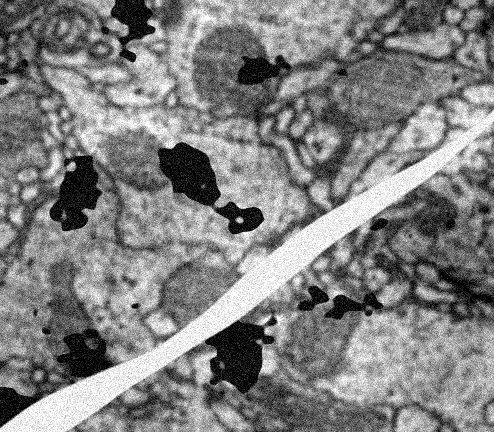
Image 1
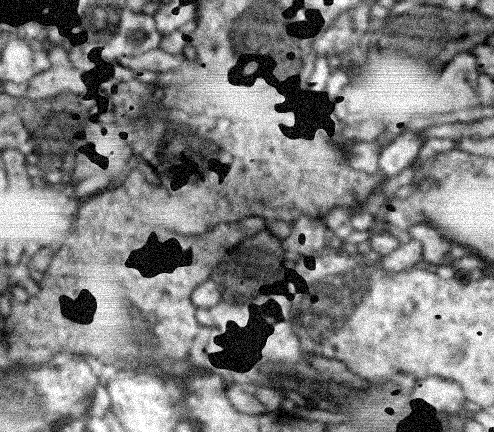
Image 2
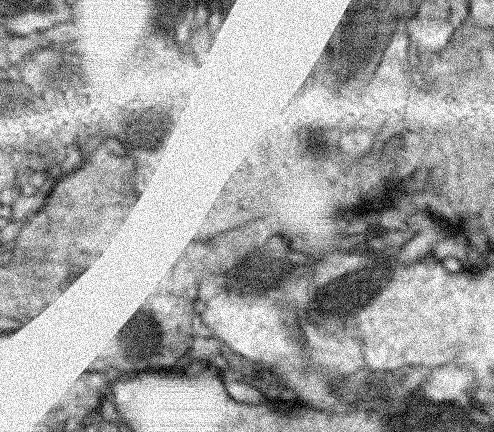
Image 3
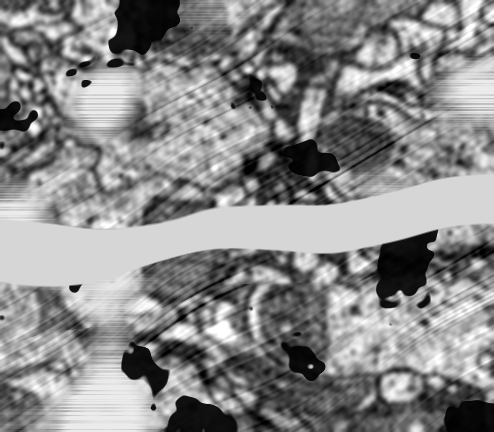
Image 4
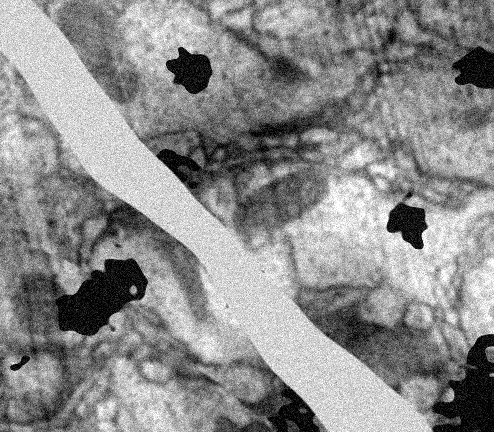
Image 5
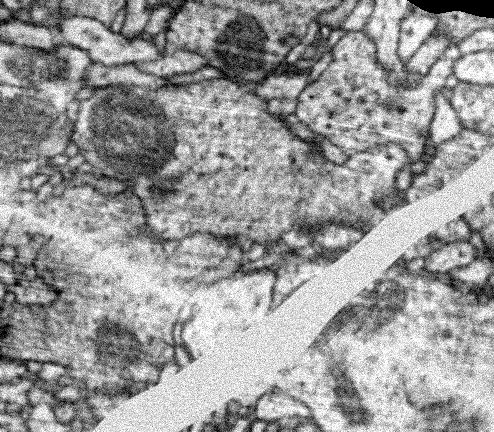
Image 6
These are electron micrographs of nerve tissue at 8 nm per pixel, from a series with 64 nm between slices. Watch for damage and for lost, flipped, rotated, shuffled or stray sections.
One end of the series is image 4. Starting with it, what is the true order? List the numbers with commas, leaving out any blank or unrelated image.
4, 1, 2, 3, 5, 6

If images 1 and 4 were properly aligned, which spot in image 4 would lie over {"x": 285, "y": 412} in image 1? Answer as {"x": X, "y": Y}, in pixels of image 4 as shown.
{"x": 270, "y": 390}

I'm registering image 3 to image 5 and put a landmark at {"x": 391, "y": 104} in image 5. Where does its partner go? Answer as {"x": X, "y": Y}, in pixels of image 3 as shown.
{"x": 458, "y": 176}

